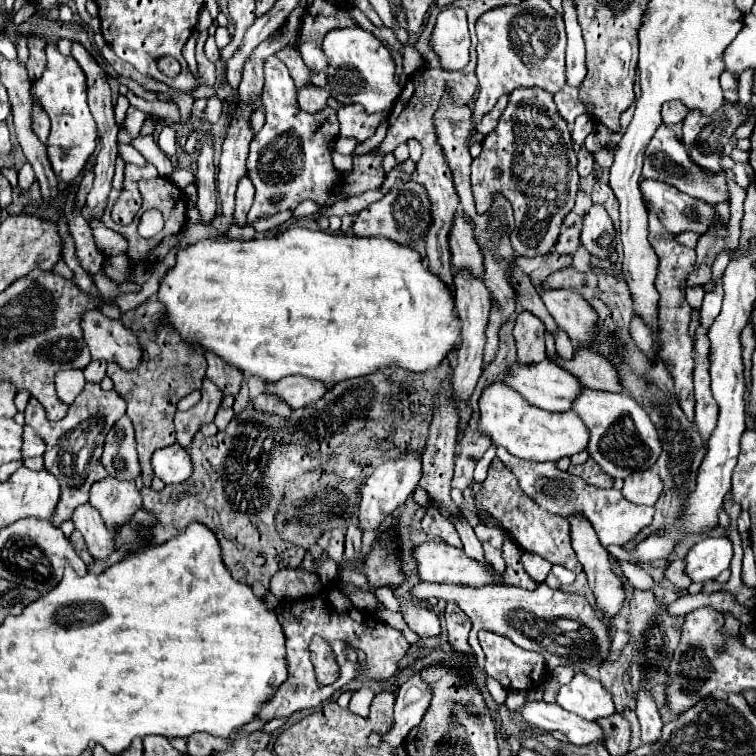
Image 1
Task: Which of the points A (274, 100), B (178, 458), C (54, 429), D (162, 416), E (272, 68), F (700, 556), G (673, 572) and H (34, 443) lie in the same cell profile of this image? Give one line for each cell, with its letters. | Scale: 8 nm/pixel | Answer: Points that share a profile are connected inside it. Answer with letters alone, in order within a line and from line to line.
A E
B
C
D
F
G
H

